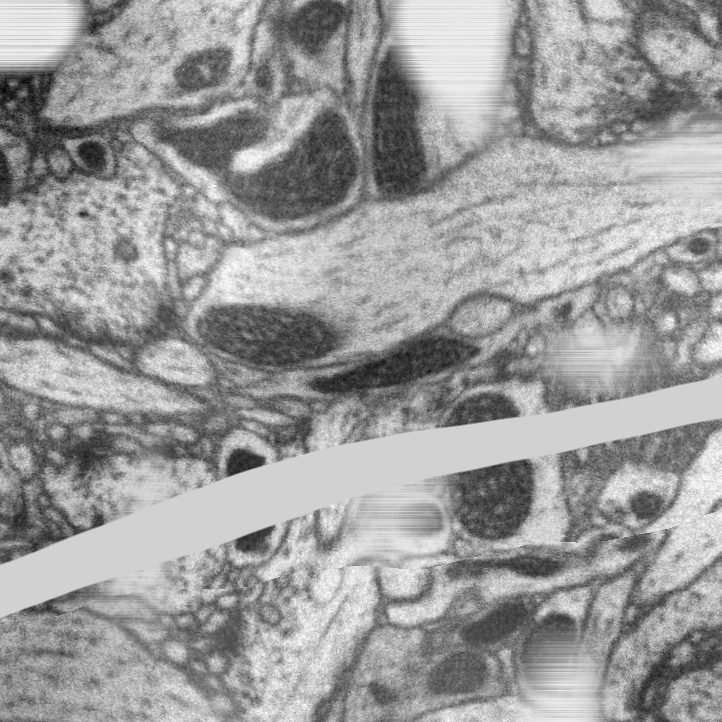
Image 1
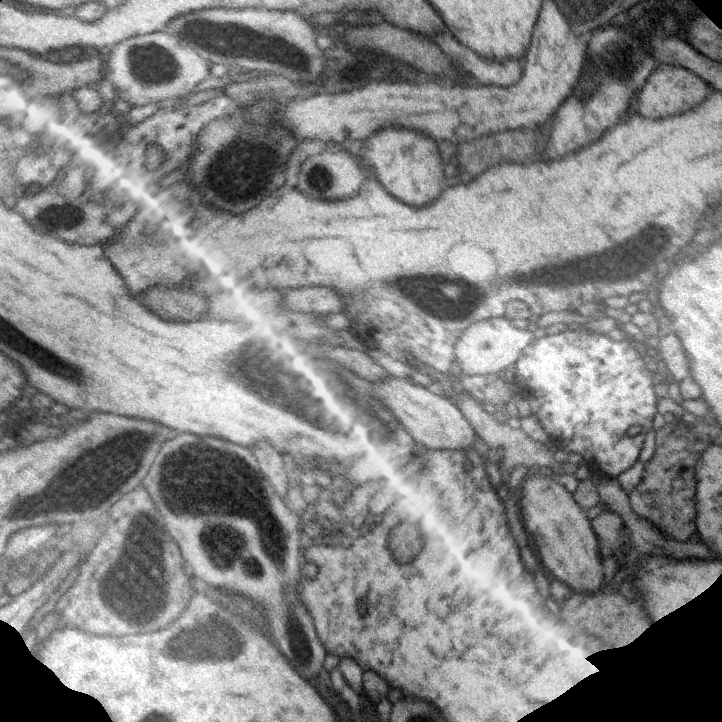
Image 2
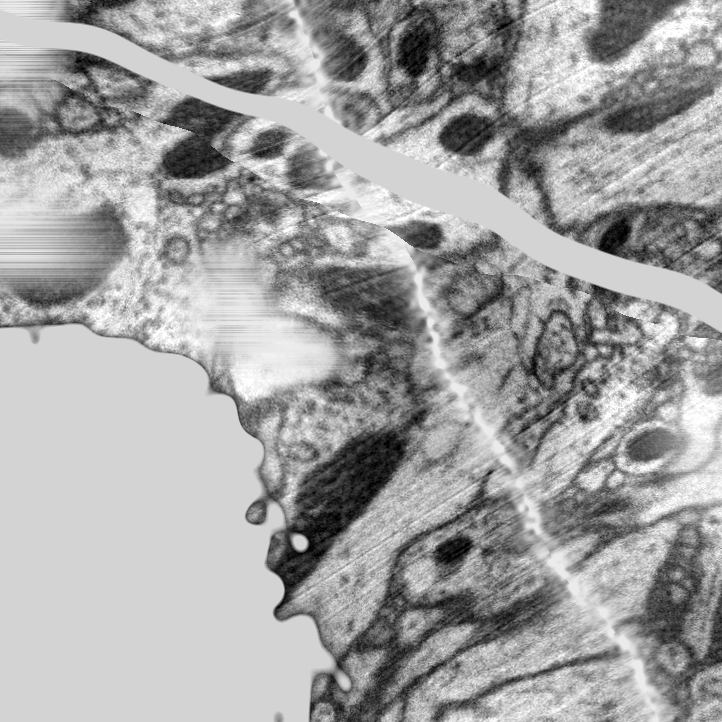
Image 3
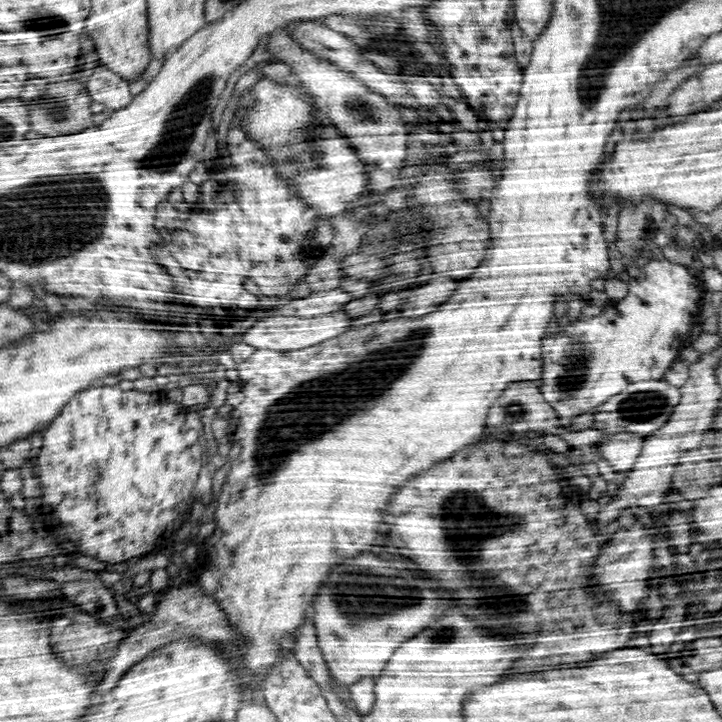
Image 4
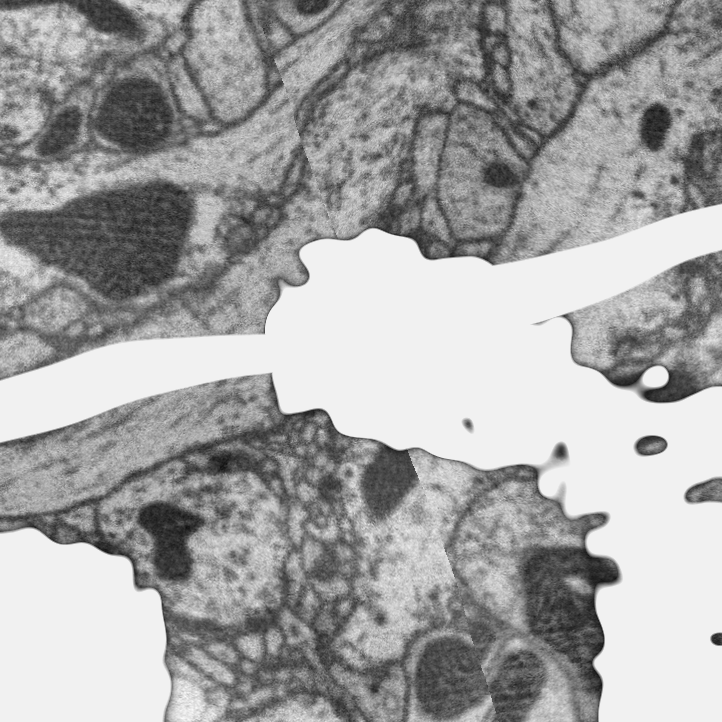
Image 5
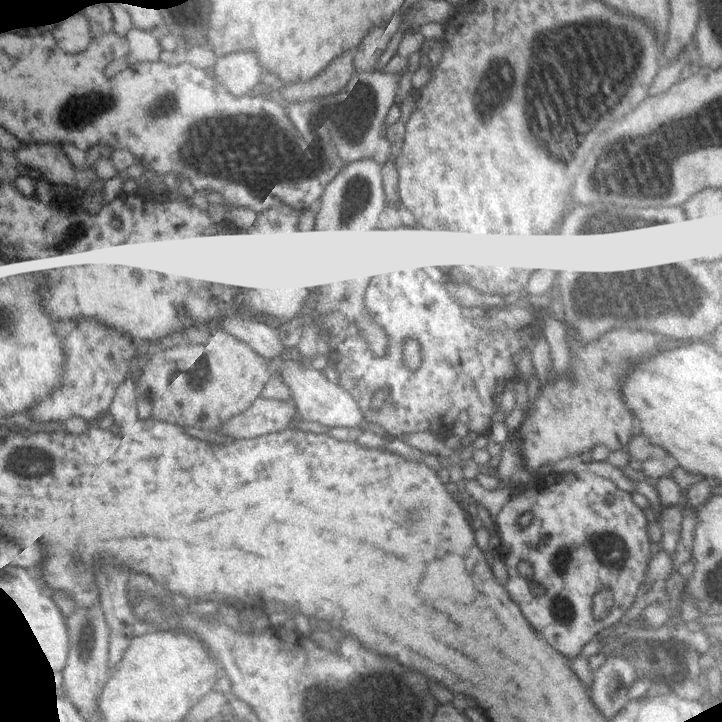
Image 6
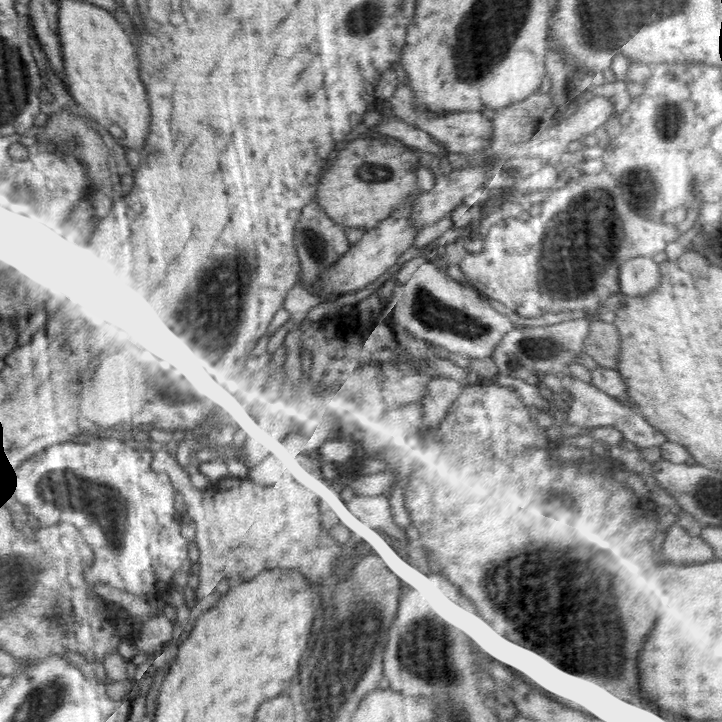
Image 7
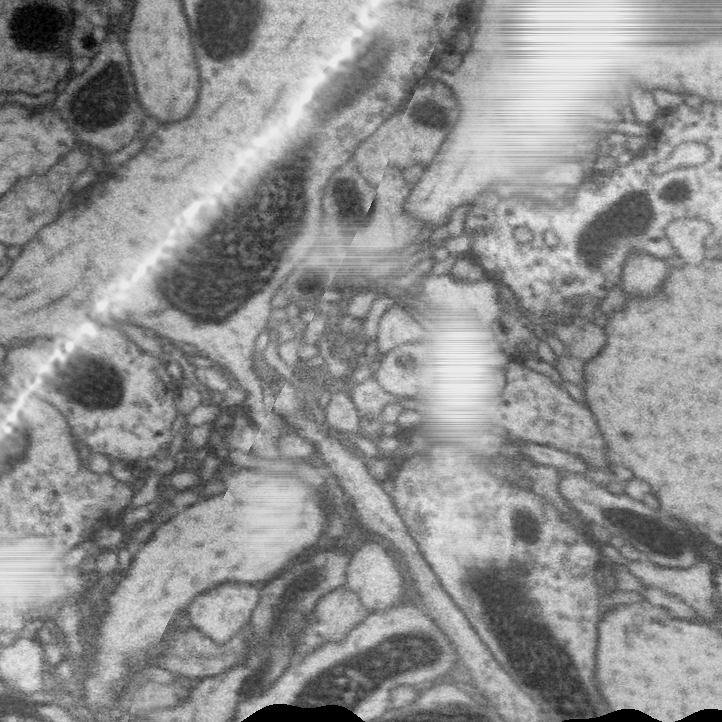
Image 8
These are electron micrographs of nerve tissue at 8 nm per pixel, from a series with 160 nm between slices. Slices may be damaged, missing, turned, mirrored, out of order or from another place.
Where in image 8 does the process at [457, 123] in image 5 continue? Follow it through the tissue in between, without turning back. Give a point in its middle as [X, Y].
[410, 131]

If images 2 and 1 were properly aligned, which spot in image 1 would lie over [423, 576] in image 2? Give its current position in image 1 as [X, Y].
[86, 242]

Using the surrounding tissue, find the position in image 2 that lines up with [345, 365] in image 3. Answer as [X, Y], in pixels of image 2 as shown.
[349, 353]

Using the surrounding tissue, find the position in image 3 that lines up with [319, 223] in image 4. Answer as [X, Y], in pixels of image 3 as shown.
[343, 227]

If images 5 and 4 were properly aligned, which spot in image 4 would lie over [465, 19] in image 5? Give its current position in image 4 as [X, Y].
[404, 40]

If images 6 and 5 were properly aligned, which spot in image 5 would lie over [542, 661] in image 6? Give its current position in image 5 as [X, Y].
[103, 476]

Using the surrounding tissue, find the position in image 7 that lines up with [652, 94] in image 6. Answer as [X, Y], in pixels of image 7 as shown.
[503, 677]

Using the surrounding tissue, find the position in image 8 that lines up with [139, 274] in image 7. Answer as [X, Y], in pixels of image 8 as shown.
[150, 227]

